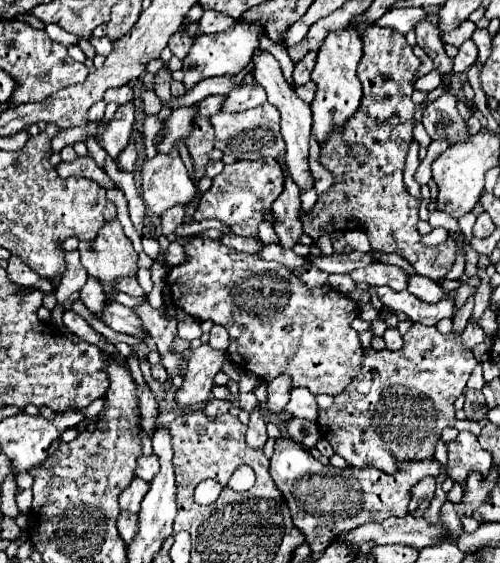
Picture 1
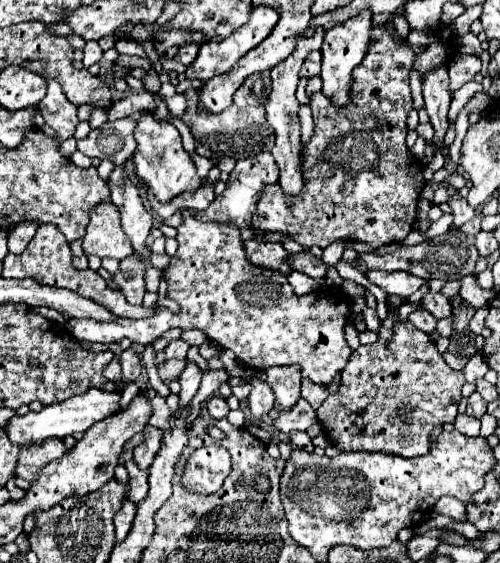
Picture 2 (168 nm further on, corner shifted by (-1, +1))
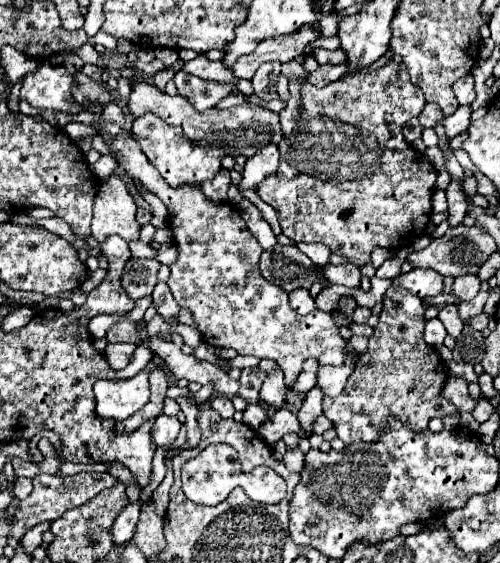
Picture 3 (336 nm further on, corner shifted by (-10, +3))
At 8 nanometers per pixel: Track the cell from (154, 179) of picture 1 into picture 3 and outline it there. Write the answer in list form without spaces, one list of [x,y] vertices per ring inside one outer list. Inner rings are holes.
[[[145,114],[135,118],[131,132],[137,138],[145,156],[149,158],[149,162],[159,170],[159,174],[173,188],[185,186],[185,184],[201,184],[205,180],[211,180],[211,176],[215,176],[221,170],[221,158],[225,156],[223,150],[211,148],[211,146],[199,146],[187,140],[181,128],[163,124],[163,120],[159,120],[155,114]]]

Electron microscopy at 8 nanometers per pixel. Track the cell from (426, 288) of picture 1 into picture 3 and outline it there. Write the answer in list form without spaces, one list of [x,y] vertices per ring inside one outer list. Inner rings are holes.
[[[447,304],[443,306],[443,310],[439,310],[439,316],[437,316],[443,326],[447,328],[447,334],[451,334],[453,338],[457,338],[463,330],[463,322],[459,318],[459,312],[457,312],[457,306],[455,304]]]

